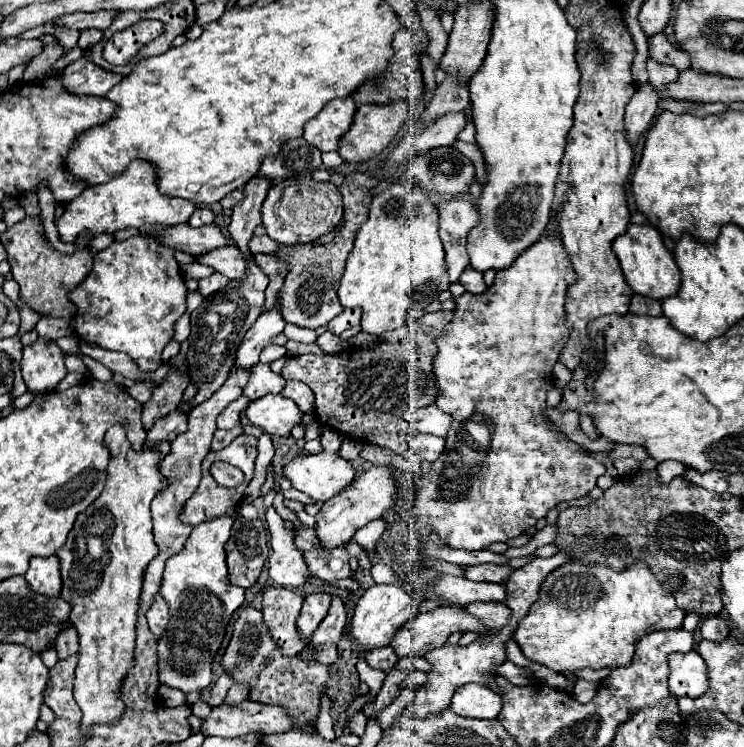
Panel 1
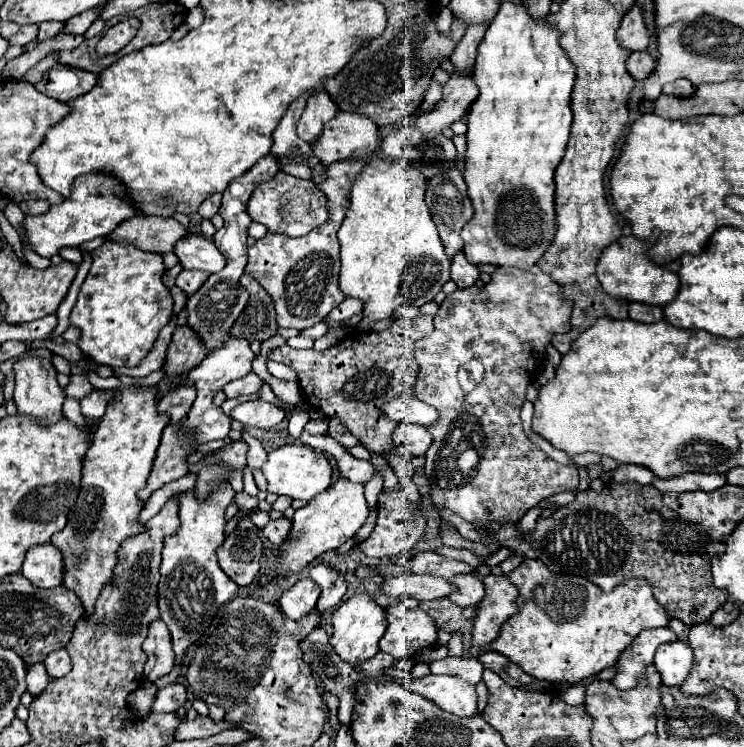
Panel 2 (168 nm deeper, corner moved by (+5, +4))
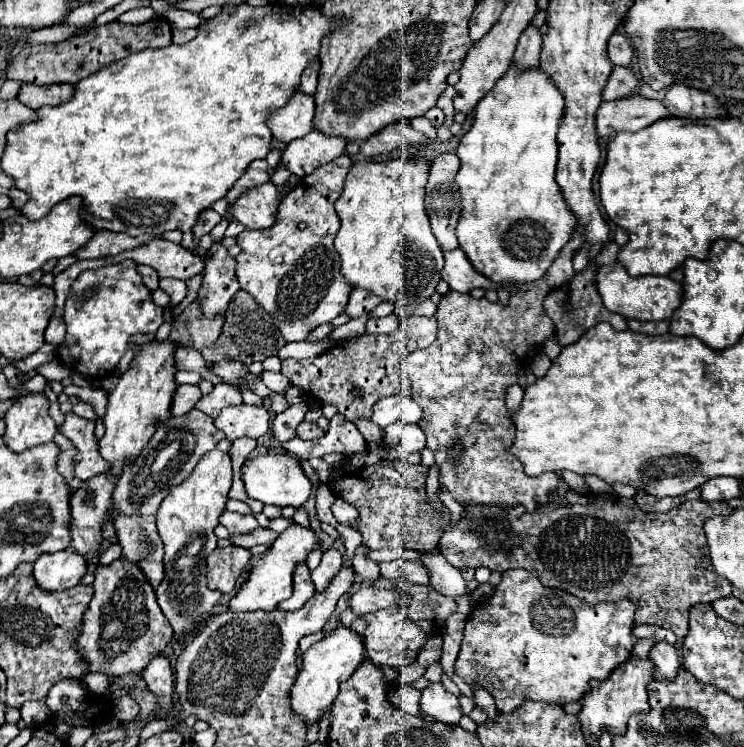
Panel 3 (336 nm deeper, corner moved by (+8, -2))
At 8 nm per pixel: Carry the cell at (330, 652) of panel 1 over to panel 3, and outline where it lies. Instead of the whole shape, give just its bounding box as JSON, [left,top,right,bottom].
[420,683,462,725]

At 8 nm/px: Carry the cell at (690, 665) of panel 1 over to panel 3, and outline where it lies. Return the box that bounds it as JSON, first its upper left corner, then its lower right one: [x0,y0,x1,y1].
[650,643,680,681]

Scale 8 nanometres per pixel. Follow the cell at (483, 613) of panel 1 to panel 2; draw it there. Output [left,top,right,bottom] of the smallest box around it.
[449,575,485,607]

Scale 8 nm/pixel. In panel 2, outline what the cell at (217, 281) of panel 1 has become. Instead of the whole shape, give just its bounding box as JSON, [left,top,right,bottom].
[175,271,207,297]

